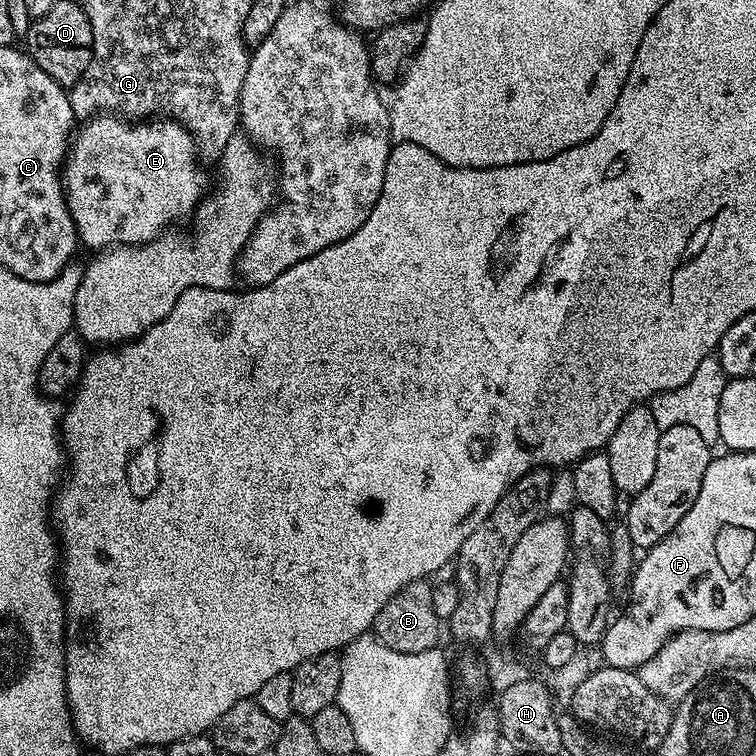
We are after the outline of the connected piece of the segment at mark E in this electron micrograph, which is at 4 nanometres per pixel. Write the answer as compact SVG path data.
M101 114L93 116L81 128L84 129L81 132L79 129L75 133L68 154L64 158L62 179L64 182L64 197L68 203L70 218L76 227L76 239L83 247L85 244L88 248L94 248L93 250L105 250L117 245L144 245L156 239L161 233L167 233L170 228L168 224L176 224L179 220L186 219L187 216L189 219L195 213L197 204L200 203L206 189L209 187L208 176L200 169L202 164L198 159L198 149L192 134L187 132L180 124L177 124L175 120L171 118L152 118L147 122L133 122L119 114Z

